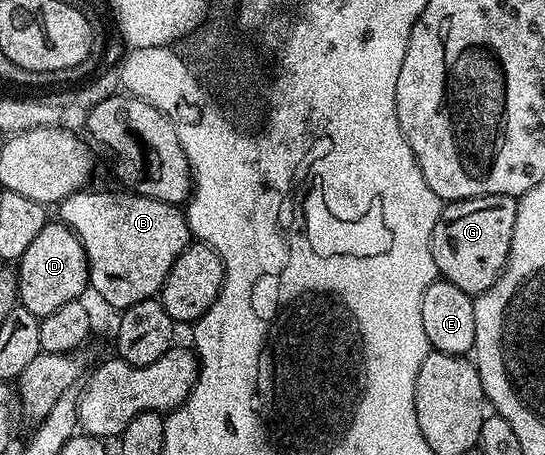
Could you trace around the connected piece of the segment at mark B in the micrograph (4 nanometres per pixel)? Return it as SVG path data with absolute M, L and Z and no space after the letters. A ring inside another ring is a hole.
M79 191L68 195L56 206L56 212L62 216L59 217L61 224L72 229L84 247L86 262L90 268L89 288L95 289L115 311L157 298L161 294L162 284L168 271L172 271L172 263L176 263L176 259L192 241L185 212L179 206L160 202L159 199L142 197L133 191L90 192Z

